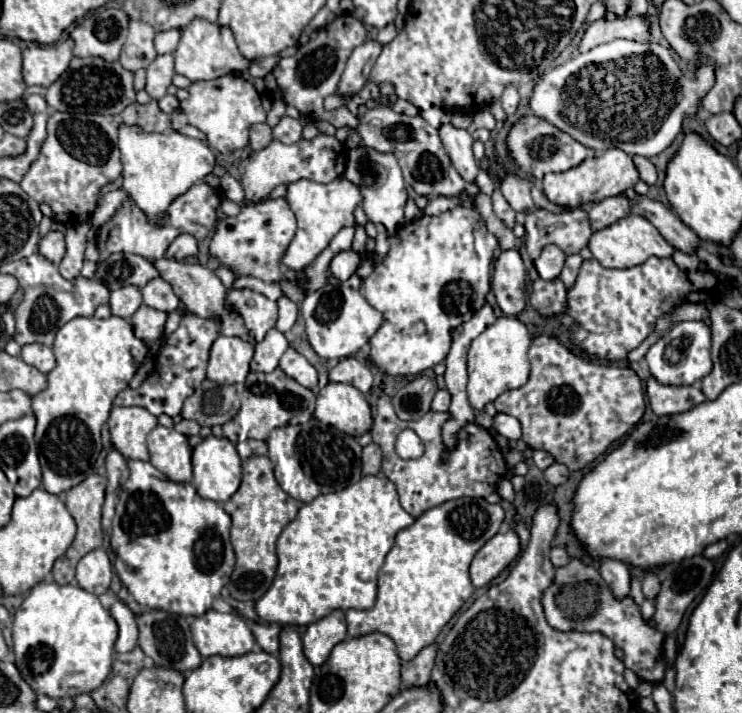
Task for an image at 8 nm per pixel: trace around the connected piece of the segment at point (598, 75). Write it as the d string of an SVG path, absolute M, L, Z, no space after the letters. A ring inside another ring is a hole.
M613 40L545 72L531 92L529 110L537 116L543 116L547 122L555 124L559 130L571 134L575 140L597 152L619 148L631 156L639 154L651 158L661 154L665 148L673 144L673 140L683 130L683 120L687 116L697 114L701 100L707 96L713 84L715 84L715 62L701 52L697 54L697 68L689 76L685 74L679 58L673 54L671 48L665 48L655 42ZM585 66L591 66L593 70L589 74L589 82L583 82L583 86L579 86L577 80L579 70L583 70Z

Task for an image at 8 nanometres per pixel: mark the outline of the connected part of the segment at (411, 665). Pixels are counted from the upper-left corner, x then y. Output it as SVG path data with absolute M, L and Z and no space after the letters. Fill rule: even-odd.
M431 644L427 648L423 648L413 660L405 662L401 666L401 690L409 690L409 688L421 688L429 682L433 664L435 664L435 654L437 654L437 646Z

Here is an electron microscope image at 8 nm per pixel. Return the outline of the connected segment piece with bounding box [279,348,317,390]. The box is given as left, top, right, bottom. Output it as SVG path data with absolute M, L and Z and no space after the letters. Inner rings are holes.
M287 348L287 352L283 354L279 368L293 380L297 380L301 386L315 390L317 388L317 370L307 362L305 356L301 356L297 350Z

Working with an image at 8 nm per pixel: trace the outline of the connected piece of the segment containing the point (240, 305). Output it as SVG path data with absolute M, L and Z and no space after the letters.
M229 290L227 292L227 304L231 304L239 314L243 316L247 328L255 336L257 342L263 340L263 336L275 326L279 308L277 302L265 298L263 294L251 292L251 290Z

